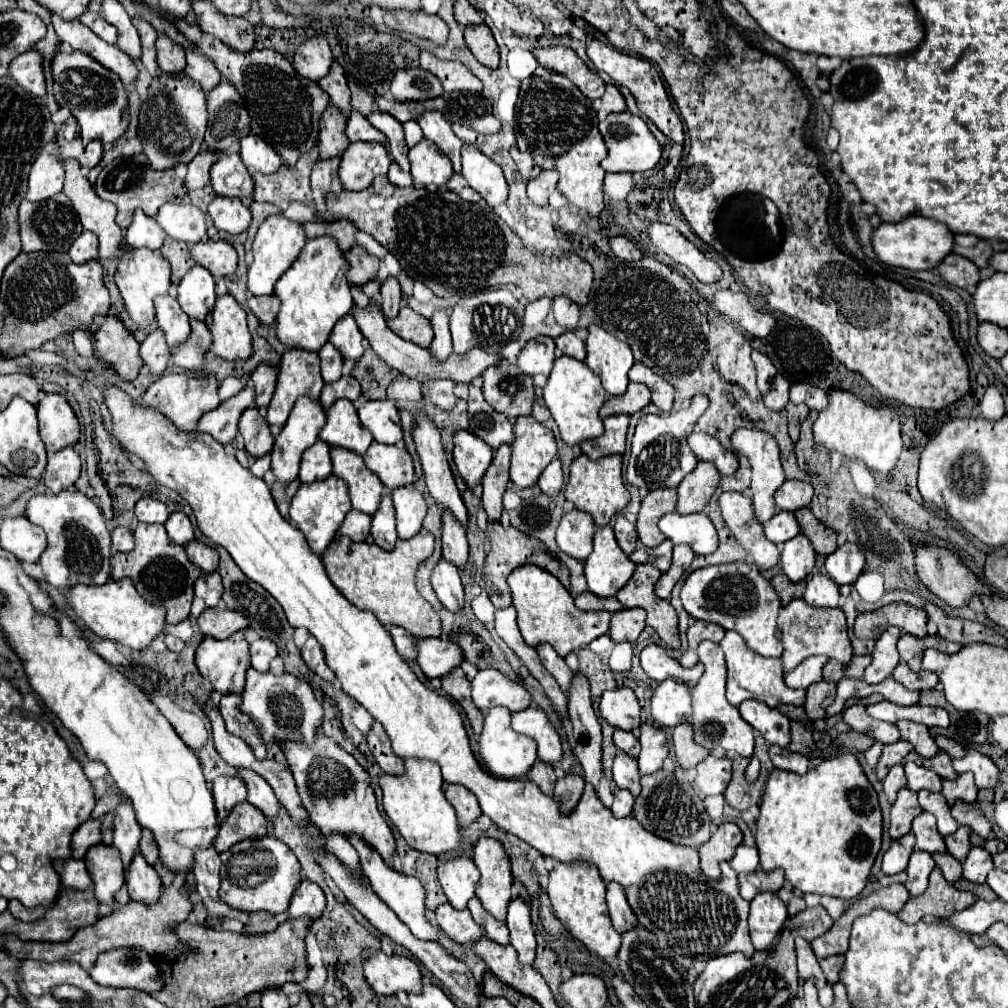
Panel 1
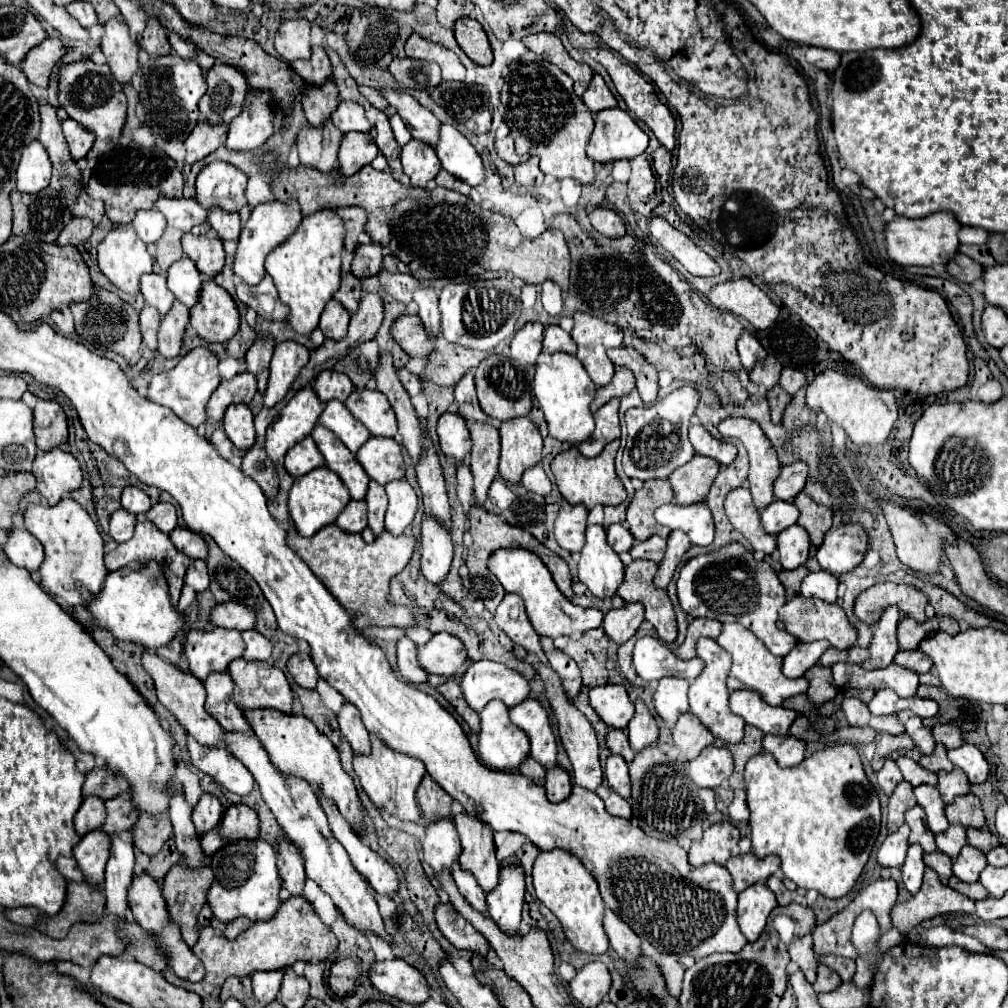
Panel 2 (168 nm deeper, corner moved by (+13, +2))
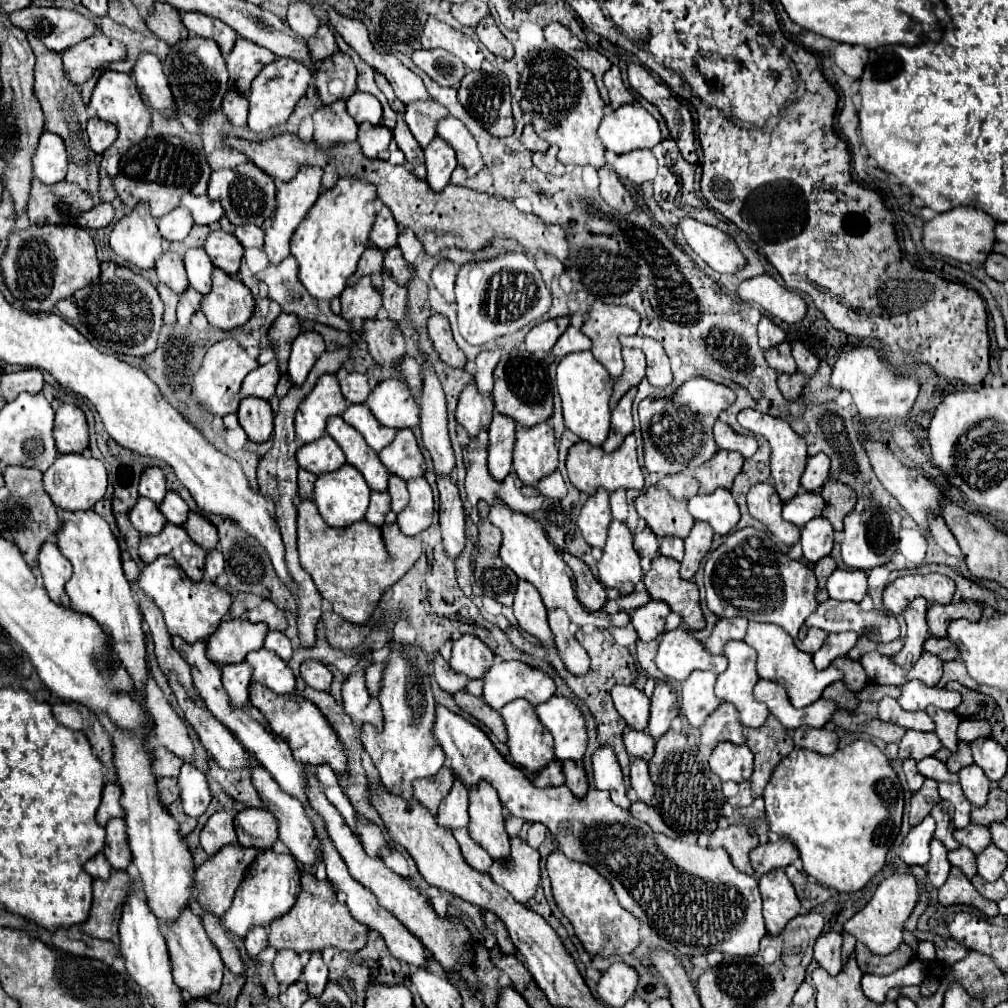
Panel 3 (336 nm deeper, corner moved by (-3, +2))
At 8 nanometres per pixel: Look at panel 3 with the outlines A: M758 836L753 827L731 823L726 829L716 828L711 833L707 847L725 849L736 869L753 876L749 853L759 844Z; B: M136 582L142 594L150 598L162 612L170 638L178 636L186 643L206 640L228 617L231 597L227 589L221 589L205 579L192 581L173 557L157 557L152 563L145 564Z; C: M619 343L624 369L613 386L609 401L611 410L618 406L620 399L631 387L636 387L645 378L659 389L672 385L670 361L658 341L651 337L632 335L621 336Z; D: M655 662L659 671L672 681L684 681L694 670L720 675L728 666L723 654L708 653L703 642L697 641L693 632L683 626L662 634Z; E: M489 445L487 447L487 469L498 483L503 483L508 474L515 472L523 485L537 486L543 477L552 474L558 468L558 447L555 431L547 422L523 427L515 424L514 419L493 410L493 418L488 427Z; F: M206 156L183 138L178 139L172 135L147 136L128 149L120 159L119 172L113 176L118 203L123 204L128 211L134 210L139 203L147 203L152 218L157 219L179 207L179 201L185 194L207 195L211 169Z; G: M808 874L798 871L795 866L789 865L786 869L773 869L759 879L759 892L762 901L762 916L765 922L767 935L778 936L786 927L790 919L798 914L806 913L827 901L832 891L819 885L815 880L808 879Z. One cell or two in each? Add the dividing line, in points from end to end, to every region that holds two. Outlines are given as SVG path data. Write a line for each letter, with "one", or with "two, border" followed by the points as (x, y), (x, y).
A: one
B: one
C: two, border (621, 348), (637, 347), (643, 352), (646, 364), (646, 377)
D: one
E: two, border (516, 425), (514, 428), (515, 440), (512, 450), (513, 471)
F: one
G: two, border (785, 869), (785, 874), (793, 886), (802, 912)

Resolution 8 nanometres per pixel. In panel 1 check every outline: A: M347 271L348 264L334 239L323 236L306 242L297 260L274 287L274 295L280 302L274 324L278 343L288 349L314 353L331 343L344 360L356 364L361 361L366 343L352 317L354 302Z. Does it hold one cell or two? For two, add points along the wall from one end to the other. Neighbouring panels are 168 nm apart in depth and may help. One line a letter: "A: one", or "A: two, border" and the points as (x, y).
A: two, border (351, 314), (346, 314), (332, 327), (328, 334), (328, 342)

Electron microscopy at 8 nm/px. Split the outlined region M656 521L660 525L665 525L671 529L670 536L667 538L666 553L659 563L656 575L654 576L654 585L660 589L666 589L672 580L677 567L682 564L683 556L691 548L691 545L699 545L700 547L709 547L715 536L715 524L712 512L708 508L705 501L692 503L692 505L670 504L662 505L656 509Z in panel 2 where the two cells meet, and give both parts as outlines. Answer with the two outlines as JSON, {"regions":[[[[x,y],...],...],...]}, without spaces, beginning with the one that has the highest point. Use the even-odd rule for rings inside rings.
{"regions":[[[[705,501],[692,505],[679,505],[674,502],[662,505],[656,509],[655,519],[671,531],[684,531],[693,546],[709,547],[715,536],[712,512]]],[[[671,531],[667,538],[666,553],[659,563],[654,585],[660,589],[666,589],[672,580],[677,567],[682,564],[683,556],[691,548],[688,535],[684,531]]]]}

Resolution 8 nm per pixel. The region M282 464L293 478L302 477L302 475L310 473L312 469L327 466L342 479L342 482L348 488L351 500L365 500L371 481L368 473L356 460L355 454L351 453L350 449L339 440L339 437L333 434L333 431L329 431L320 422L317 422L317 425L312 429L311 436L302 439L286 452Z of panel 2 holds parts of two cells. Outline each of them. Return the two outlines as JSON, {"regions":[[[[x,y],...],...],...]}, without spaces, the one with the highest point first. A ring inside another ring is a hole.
{"regions":[[[[320,422],[312,429],[311,436],[324,455],[325,466],[342,479],[351,500],[365,500],[371,480],[360,462],[356,460],[355,454],[351,453],[333,431],[329,431]]],[[[307,436],[286,452],[282,464],[289,475],[297,478],[310,473],[312,469],[325,466],[325,460],[312,436]]]]}

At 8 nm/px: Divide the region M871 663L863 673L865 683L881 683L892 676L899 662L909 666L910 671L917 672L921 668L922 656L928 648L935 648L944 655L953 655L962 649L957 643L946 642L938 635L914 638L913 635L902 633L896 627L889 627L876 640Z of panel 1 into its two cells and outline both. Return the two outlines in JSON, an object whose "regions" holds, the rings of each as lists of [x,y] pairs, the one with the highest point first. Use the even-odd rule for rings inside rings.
{"regions":[[[[889,627],[889,630],[885,630],[876,640],[875,649],[870,656],[871,663],[865,668],[862,681],[876,684],[892,676],[900,662],[897,642],[901,634],[902,631],[898,631],[896,627]]],[[[902,633],[897,642],[900,662],[909,666],[910,671],[917,672],[921,668],[922,656],[928,648],[935,648],[944,655],[953,655],[962,649],[957,643],[946,642],[938,635],[914,638],[913,635]]]]}

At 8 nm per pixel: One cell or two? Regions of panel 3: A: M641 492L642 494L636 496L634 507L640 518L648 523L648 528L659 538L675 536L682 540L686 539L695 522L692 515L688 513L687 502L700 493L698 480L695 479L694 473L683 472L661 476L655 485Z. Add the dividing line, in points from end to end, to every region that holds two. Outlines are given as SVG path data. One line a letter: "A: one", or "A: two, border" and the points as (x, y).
A: one

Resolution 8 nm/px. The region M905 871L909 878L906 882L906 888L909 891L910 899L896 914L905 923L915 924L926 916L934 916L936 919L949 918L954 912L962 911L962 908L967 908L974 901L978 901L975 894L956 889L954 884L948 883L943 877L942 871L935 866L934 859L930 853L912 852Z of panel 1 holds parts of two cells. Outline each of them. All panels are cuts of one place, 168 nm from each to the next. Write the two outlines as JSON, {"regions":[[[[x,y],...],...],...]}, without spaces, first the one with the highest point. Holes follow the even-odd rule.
{"regions":[[[[921,851],[912,852],[907,868],[906,888],[910,896],[919,896],[925,892],[928,887],[931,871],[935,868],[935,862],[932,854]]],[[[935,866],[930,873],[925,892],[919,896],[910,896],[896,915],[909,924],[915,924],[926,916],[934,916],[936,919],[949,918],[954,912],[962,911],[962,908],[969,907],[974,901],[978,901],[975,894],[956,889]]]]}

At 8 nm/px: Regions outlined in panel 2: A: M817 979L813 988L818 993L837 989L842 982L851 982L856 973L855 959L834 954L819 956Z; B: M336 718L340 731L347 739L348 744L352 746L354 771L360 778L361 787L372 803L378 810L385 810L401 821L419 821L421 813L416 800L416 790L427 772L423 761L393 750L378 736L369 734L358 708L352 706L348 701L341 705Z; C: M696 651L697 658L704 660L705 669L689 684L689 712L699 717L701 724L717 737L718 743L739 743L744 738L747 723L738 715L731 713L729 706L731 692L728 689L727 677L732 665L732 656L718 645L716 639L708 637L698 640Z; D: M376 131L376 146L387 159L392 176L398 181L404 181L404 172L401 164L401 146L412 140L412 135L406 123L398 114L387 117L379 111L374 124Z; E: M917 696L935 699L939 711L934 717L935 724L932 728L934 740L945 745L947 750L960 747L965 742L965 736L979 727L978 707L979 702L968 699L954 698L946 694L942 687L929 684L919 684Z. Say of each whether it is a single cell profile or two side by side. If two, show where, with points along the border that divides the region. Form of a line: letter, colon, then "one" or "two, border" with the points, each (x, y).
A: two, border (819, 962), (821, 961), (829, 966), (842, 981)
B: two, border (369, 734), (370, 750), (366, 753), (354, 754)
C: one
D: two, border (389, 118), (388, 122), (394, 138), (401, 145)
E: two, border (938, 724), (955, 724), (964, 734)

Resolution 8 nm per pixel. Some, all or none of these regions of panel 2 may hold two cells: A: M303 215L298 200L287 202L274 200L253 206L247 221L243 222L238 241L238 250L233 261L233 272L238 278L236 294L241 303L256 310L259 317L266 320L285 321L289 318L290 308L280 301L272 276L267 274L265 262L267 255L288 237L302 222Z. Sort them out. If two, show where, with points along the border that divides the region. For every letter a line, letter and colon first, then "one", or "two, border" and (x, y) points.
A: two, border (266, 273), (255, 284), (249, 284), (238, 279)

